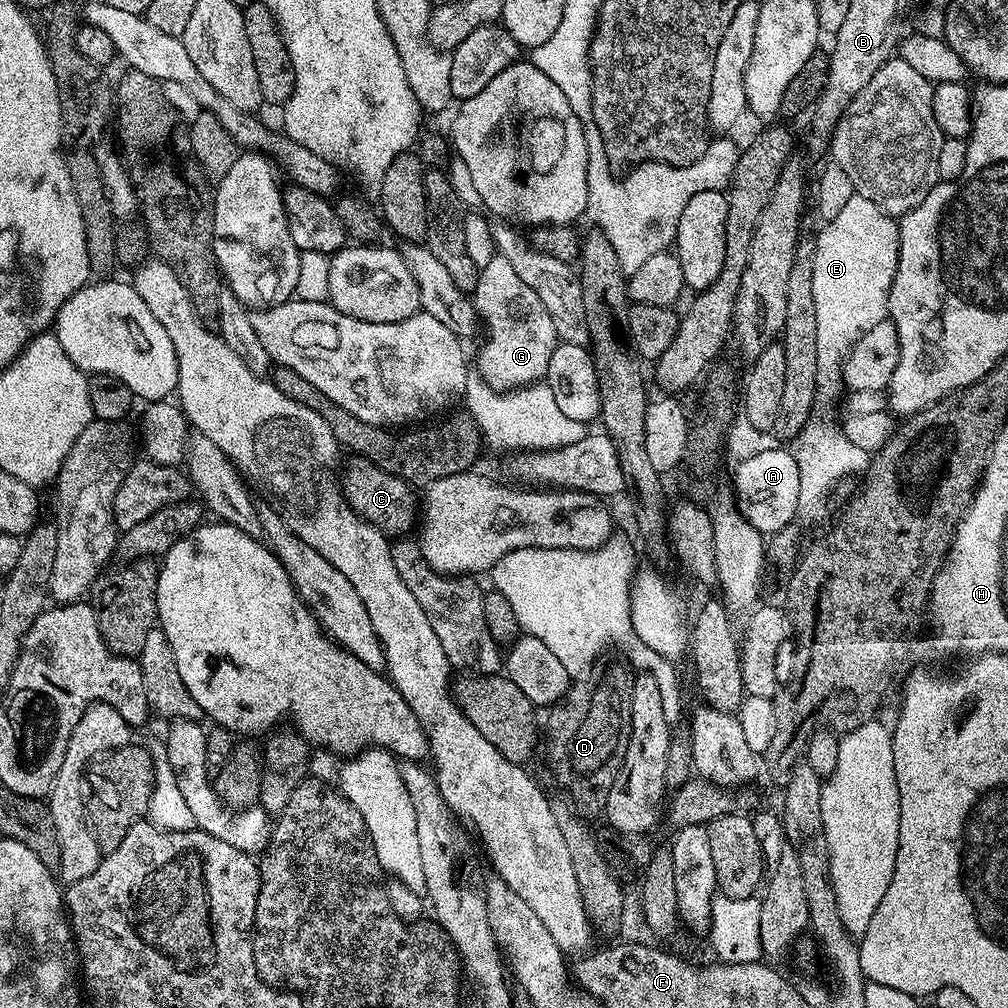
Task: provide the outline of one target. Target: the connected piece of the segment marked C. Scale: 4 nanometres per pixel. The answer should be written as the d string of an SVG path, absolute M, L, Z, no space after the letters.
M363 458L353 459L348 468L348 477L343 477L342 491L347 507L353 508L368 524L373 524L379 532L389 538L400 538L412 528L418 520L418 496L412 492L413 485L407 484L389 472L383 472L376 464Z

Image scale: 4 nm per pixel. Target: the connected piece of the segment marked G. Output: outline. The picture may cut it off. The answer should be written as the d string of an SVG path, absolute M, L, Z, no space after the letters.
M497 254L486 262L484 268L479 269L476 277L476 290L474 293L474 303L476 305L477 317L482 321L482 328L488 333L484 336L484 345L480 348L474 364L478 367L478 375L492 388L501 390L511 390L522 388L525 384L535 384L543 381L548 375L550 366L550 354L554 354L558 339L554 328L554 323L550 320L549 314L542 306L541 299L530 287L518 278L517 271L510 266L510 262L503 256Z

